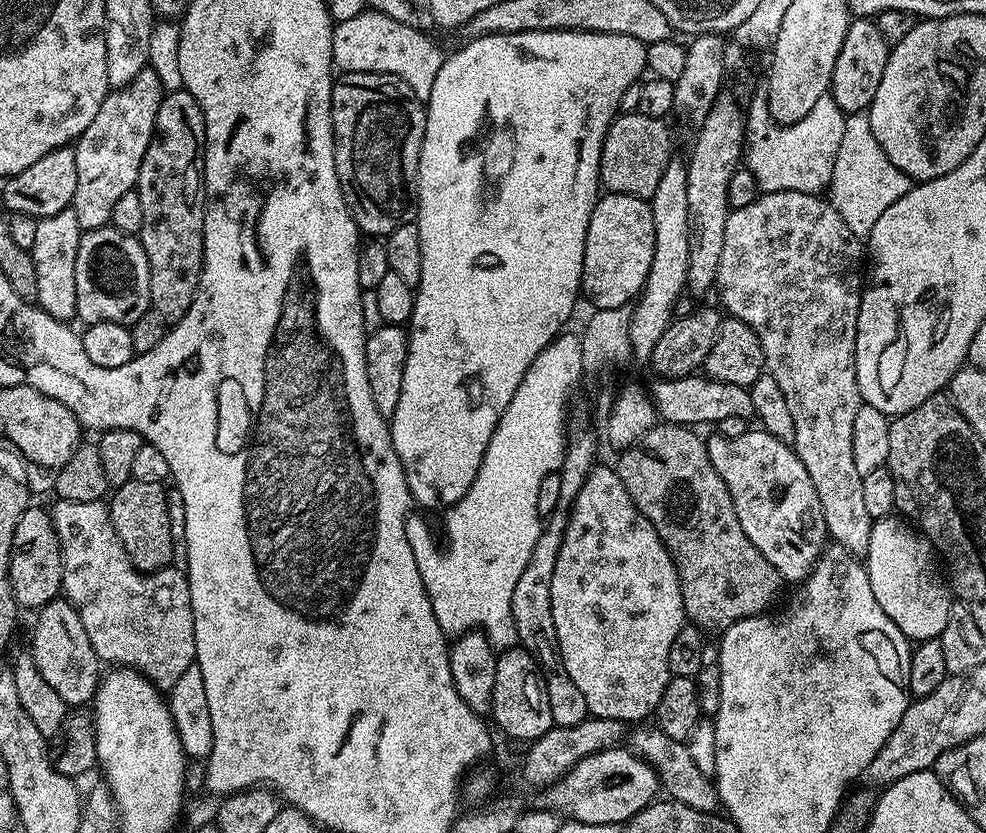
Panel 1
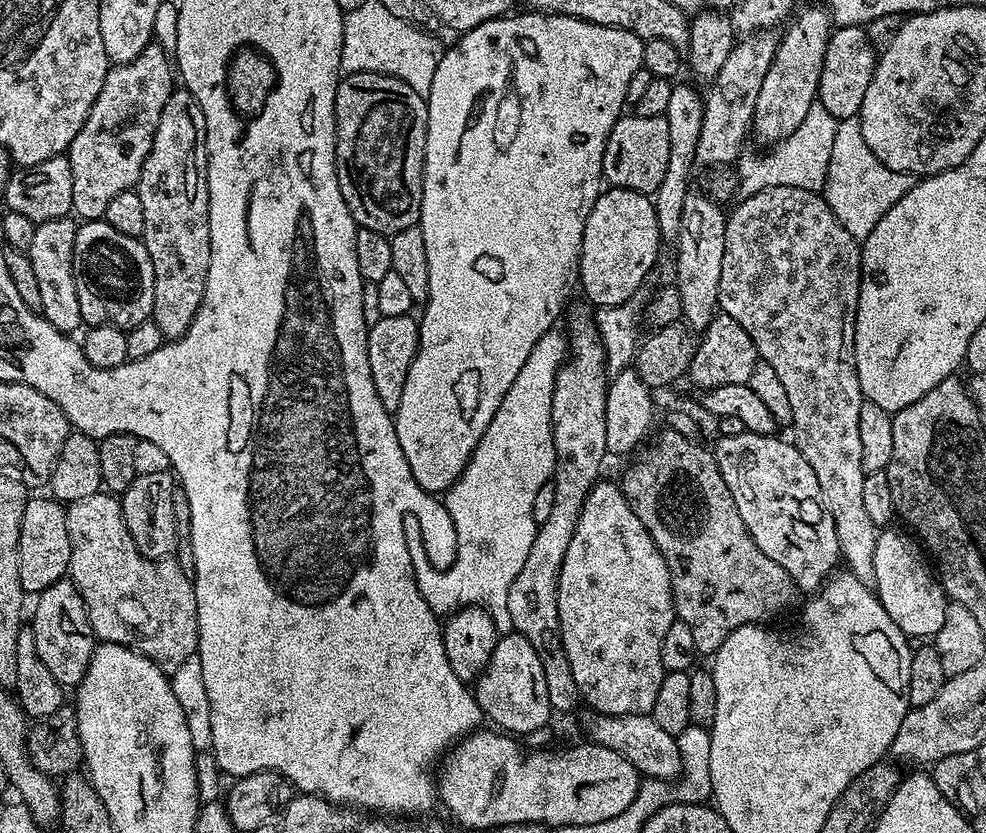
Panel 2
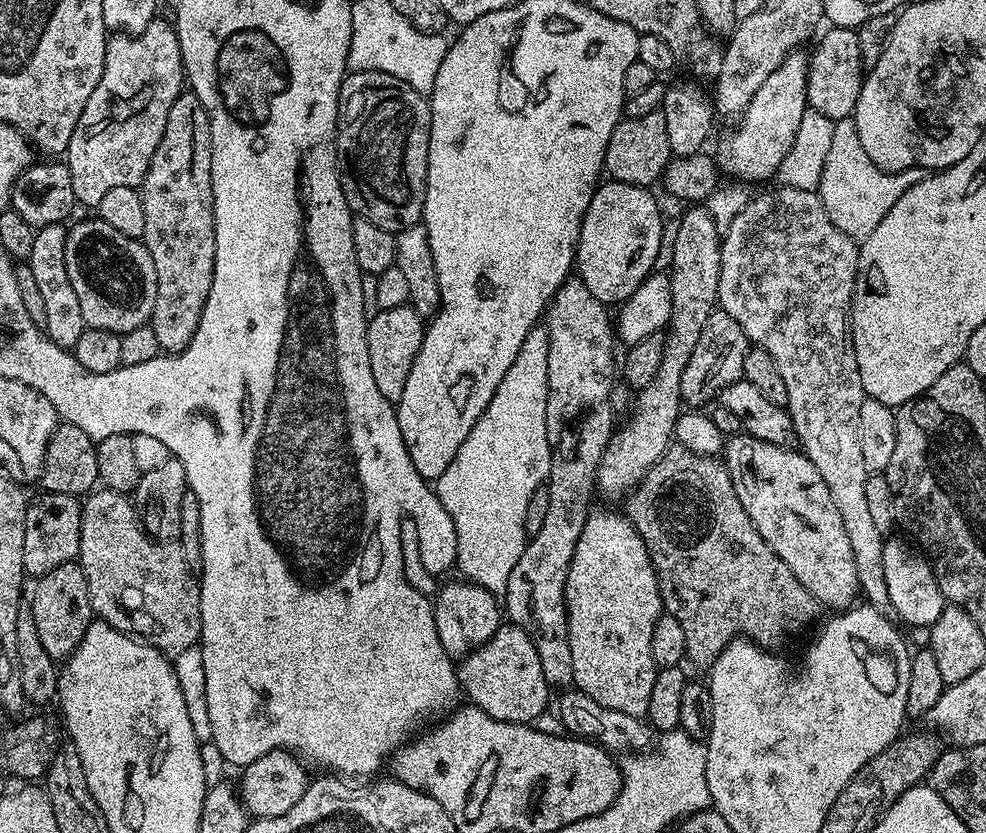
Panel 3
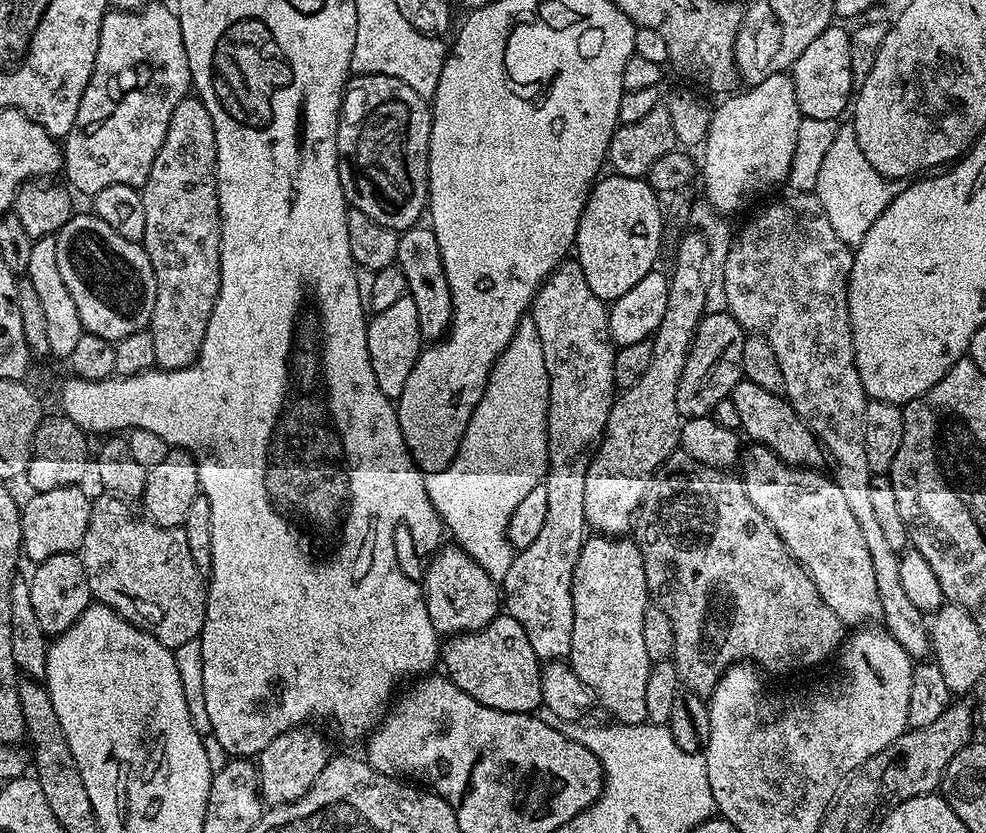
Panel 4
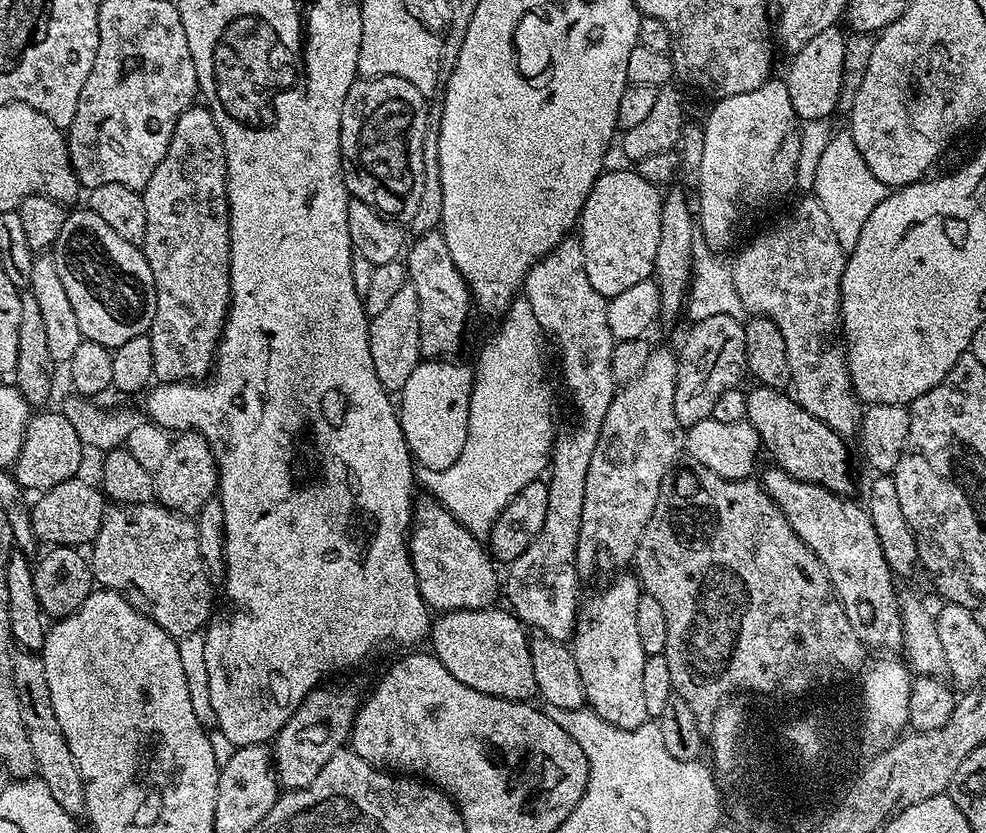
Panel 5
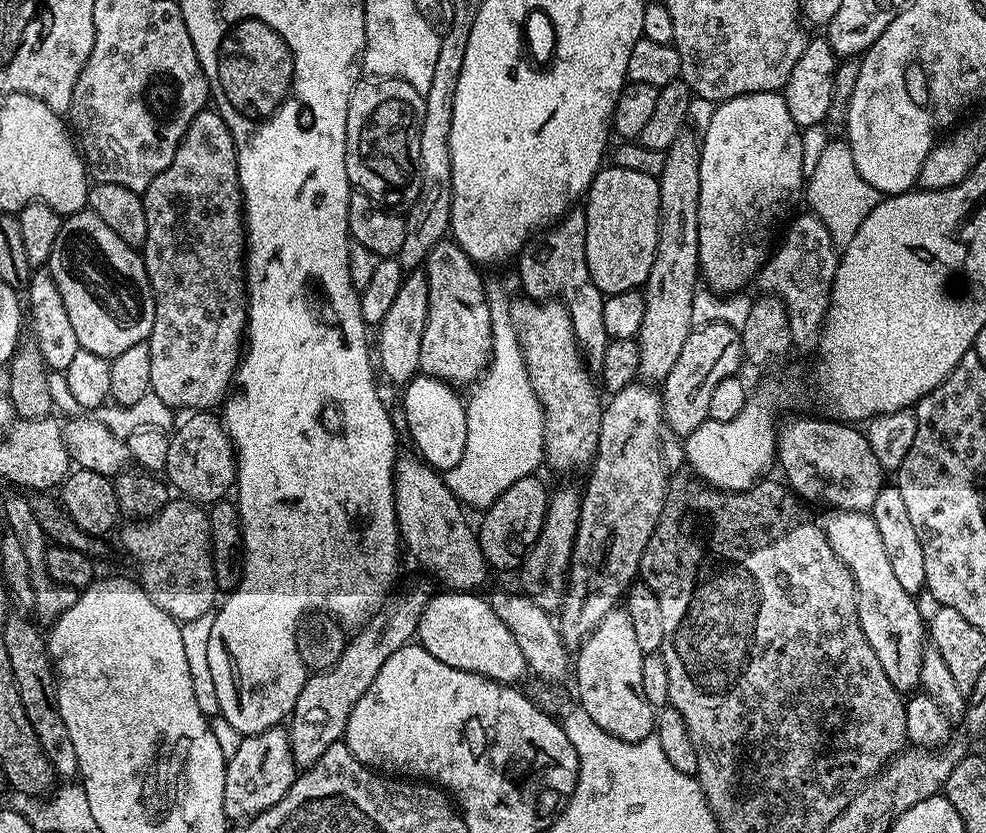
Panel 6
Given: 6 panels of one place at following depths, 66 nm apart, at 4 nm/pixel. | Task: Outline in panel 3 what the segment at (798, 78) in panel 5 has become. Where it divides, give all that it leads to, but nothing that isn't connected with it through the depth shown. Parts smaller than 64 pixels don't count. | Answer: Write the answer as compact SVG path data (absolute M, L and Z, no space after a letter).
M829 27L829 32L825 34L824 37L821 38L820 41L816 44L816 49L811 49L809 58L808 58L808 77L806 78L806 98L808 99L808 107L813 112L817 112L818 114L826 114L826 118L830 118L832 121L838 120L847 120L849 117L853 115L856 111L856 103L858 102L858 94L862 90L862 86L864 85L864 78L866 75L866 69L864 67L864 63L862 62L862 46L858 42L858 34L856 33L856 29L854 28L836 28Z

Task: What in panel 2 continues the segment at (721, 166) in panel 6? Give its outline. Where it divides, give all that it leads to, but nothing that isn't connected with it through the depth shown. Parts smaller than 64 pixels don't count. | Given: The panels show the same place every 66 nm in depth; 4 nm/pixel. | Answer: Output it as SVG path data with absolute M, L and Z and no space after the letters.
M823 7L802 8L795 13L796 21L789 26L788 33L779 37L774 62L770 70L766 70L762 90L758 90L752 126L755 135L764 136L765 145L768 146L794 134L794 130L802 126L802 118L806 118L810 106L817 103L816 91L822 78L822 62L826 58L826 46L834 31L834 24Z

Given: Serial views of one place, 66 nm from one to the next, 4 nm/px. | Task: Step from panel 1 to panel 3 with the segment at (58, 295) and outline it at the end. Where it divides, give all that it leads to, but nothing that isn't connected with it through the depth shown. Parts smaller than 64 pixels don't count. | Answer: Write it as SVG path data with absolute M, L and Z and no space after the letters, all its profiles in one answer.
M51 224L36 229L34 246L26 263L34 274L46 309L46 322L42 325L44 331L58 346L71 350L78 342L78 338L82 338L86 325L82 318L82 305L78 303L78 294L74 294L74 286L70 286L70 274L66 274L67 237L68 228L64 224Z

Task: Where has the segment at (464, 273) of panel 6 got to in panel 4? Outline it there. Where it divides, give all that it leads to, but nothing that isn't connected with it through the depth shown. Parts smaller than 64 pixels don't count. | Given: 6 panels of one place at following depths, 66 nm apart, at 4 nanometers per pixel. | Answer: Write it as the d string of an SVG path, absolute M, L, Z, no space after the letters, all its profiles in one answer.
M417 226L400 233L396 263L400 265L402 274L406 274L408 295L414 298L414 306L418 310L421 337L428 342L441 339L452 323L452 291L448 288L444 267L440 261L438 238L431 227Z

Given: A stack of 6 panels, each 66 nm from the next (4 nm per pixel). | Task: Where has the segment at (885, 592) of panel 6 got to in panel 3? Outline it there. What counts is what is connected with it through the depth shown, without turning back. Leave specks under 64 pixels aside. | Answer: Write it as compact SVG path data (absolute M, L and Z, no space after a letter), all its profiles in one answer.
M747 434L729 436L722 463L734 482L738 502L742 502L746 514L750 514L750 522L754 522L758 534L762 534L774 554L790 566L794 578L810 590L817 605L832 608L828 610L853 607L861 589L854 550L850 548L842 514L838 514L838 506L834 506L834 498L830 498L830 486L826 486L822 474L818 474L818 466L814 466L803 451L792 450Z

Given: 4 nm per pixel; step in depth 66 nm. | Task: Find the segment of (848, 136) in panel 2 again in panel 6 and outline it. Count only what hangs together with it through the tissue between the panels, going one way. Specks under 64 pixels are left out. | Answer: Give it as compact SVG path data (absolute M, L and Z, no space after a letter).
M844 138L829 139L826 150L822 150L822 155L818 157L818 166L807 173L806 196L807 192L811 215L826 222L826 230L830 230L830 238L834 238L838 246L849 244L854 234L858 234L858 226L866 222L870 210L874 210L882 199L882 193L874 190L874 186L870 186L870 182L866 182L866 178L858 172L854 154Z

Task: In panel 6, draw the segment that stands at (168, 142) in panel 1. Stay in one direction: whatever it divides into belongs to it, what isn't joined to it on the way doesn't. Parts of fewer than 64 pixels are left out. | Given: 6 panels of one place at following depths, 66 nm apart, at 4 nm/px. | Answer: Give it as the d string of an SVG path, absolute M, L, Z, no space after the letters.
M215 110L199 112L190 122L178 150L174 154L174 162L162 170L150 182L150 186L142 193L144 209L146 210L146 242L142 245L142 255L146 274L150 278L150 286L154 294L154 326L150 330L146 343L150 346L150 386L152 392L166 402L173 410L212 410L227 397L232 381L236 379L236 368L240 365L242 349L246 344L246 329L248 327L248 302L246 299L246 233L244 230L244 214L242 197L238 182L238 166L236 165L236 143L226 126L226 122Z

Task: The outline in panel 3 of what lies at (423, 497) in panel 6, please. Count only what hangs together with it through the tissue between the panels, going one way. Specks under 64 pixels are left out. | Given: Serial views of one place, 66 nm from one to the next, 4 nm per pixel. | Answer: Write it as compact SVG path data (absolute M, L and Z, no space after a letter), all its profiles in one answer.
M456 578L453 584L443 588L444 585L434 596L438 642L442 642L442 650L446 650L448 656L463 658L494 638L502 623L502 604L497 593L463 578Z

